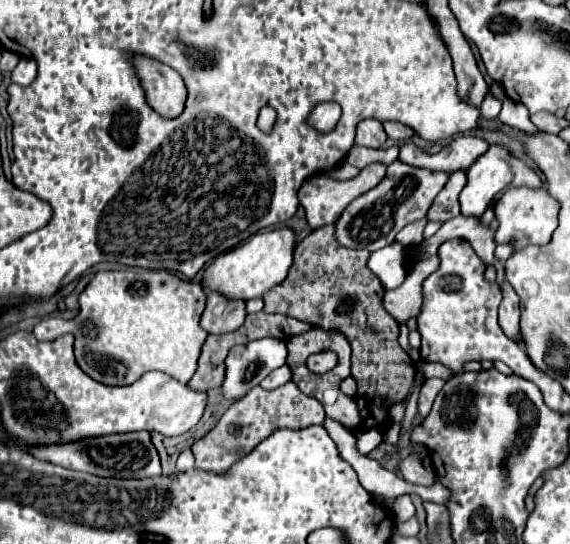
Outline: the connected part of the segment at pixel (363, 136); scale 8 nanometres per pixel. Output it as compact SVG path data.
M365 119L357 127L357 137L355 145L365 145L365 147L381 147L387 141L385 129L379 121L375 119Z

